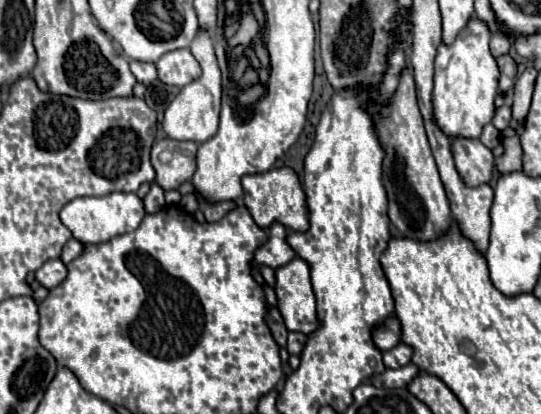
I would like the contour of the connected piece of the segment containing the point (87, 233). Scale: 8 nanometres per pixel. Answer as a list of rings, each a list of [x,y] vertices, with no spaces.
[[[109,193],[105,197],[77,197],[61,209],[63,225],[73,233],[81,243],[105,243],[117,235],[135,231],[145,217],[143,201],[135,193]]]

